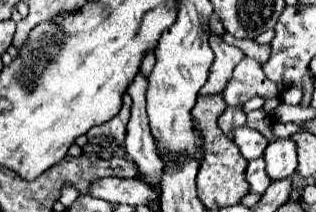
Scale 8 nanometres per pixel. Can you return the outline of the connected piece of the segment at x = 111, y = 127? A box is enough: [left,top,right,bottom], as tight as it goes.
[87,93,131,145]

